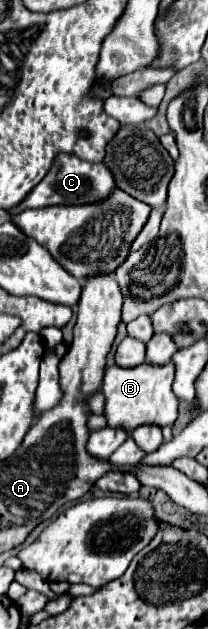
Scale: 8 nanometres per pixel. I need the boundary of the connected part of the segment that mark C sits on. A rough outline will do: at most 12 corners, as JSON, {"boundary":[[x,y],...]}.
{"boundary":[[62,152],[16,206],[86,204],[114,186],[104,162]]}

